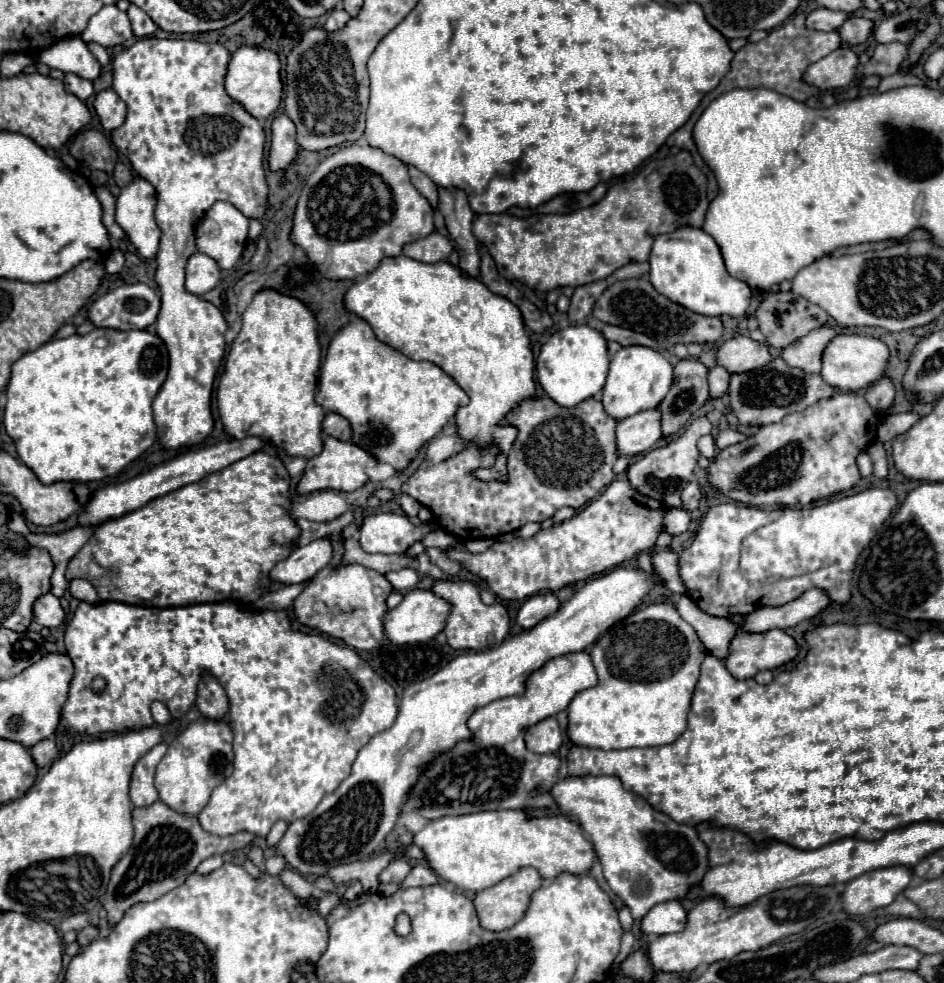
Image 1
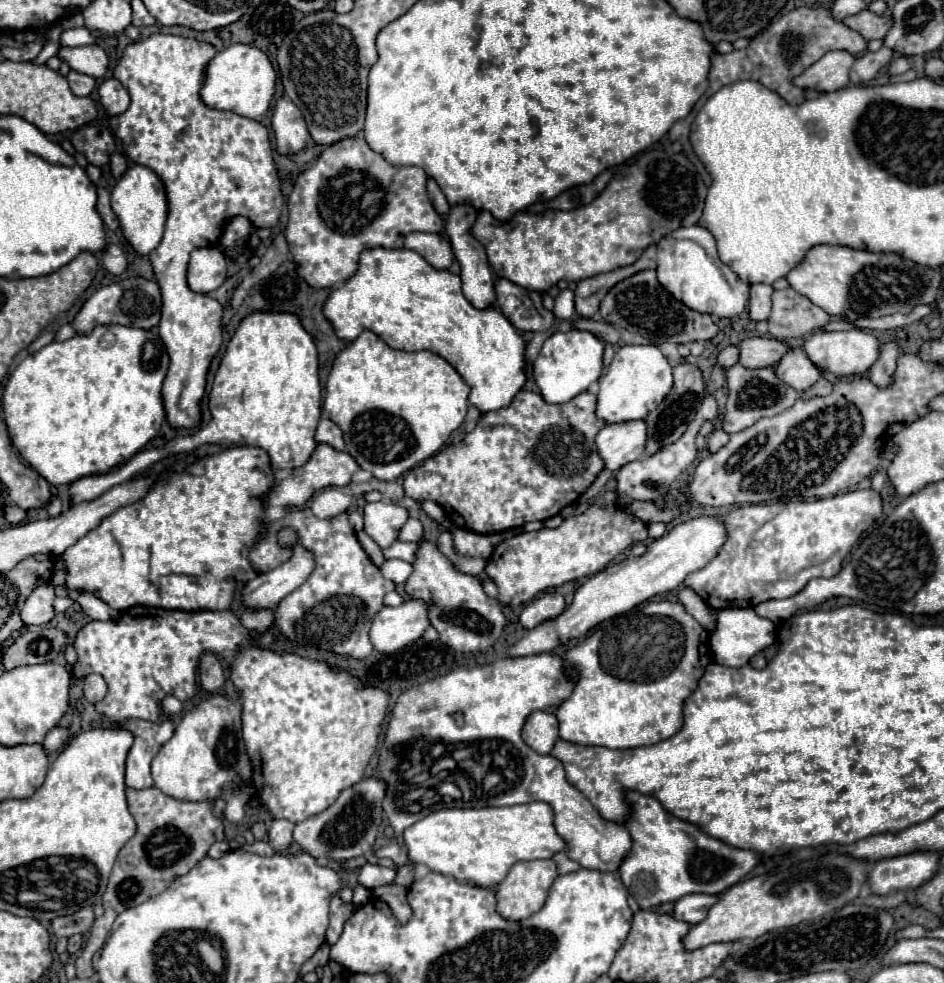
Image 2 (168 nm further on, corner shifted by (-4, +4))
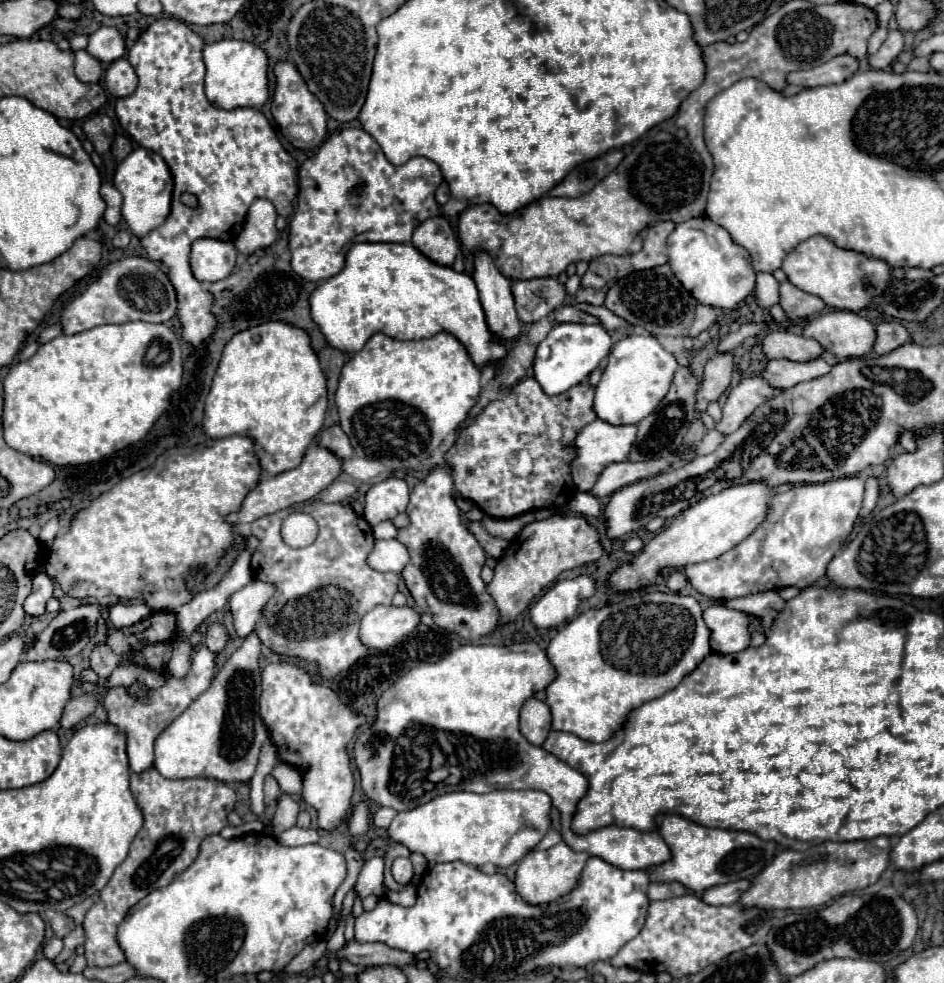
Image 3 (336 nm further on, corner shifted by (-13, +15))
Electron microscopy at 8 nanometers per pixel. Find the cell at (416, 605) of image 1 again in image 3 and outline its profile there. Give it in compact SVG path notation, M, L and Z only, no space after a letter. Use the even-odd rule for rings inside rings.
M377 605L361 617L359 641L367 649L385 651L397 645L419 625L419 613L411 607Z

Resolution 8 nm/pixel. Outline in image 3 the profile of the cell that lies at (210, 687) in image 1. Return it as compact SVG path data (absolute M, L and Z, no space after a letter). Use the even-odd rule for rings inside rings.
M209 623L207 631L205 631L205 645L213 651L223 651L227 637L229 635L221 623Z

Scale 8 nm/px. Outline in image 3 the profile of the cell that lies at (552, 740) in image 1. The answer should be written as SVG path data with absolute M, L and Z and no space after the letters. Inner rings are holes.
M529 697L519 713L519 729L531 745L543 745L547 733L551 731L549 707L543 701Z

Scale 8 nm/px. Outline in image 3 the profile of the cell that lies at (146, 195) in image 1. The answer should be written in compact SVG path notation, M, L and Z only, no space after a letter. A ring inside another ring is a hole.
M145 147L133 149L121 165L117 165L115 175L113 175L113 185L115 189L123 195L123 205L121 205L121 215L127 223L127 227L137 235L143 237L157 225L161 225L171 209L171 191L173 191L173 179L159 155Z

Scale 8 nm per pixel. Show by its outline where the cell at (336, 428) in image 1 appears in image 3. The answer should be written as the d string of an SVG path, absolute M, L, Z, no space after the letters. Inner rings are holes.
M339 425L323 429L323 433L321 433L321 447L329 449L339 459L349 459L353 455L353 447L349 443L349 437L343 433L343 429Z

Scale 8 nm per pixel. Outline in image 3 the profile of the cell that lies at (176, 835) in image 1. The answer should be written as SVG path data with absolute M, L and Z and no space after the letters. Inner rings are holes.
M155 767L131 773L131 791L143 811L143 827L131 843L127 859L115 869L109 883L101 889L101 899L95 903L85 919L85 959L89 967L111 967L125 961L117 943L117 927L127 911L151 891L169 885L183 873L197 857L199 845L205 837L219 833L227 825L227 815L235 805L235 791L223 781L195 777L195 779L167 779Z

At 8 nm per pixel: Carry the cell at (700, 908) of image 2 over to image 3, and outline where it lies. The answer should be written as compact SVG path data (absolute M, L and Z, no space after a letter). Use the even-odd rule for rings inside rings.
M747 879L731 881L729 885L717 885L713 889L707 889L701 899L709 905L735 905L749 887L751 887L751 881Z

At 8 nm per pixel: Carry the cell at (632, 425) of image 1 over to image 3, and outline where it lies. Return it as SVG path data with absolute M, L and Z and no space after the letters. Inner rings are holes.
M595 419L593 423L585 425L577 437L567 445L567 449L575 451L571 465L571 473L573 473L573 483L577 485L579 491L589 491L593 487L593 481L597 479L597 475L601 473L601 469L605 469L611 463L619 463L629 455L629 449L633 447L633 437L637 437L637 427L635 425L609 425L601 419Z

